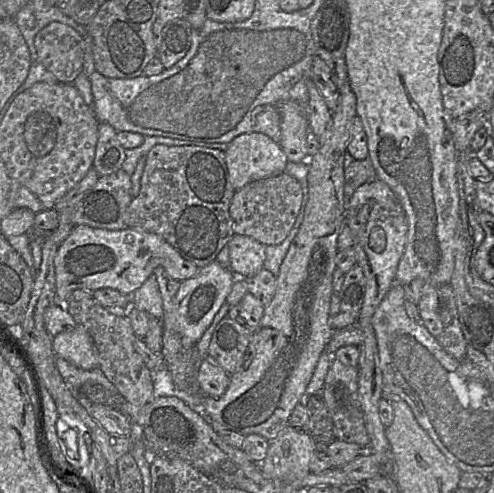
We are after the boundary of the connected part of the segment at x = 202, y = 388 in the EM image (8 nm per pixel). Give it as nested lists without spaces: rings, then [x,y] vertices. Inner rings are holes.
[[[206,355],[198,365],[197,388],[204,396],[218,398],[229,386],[230,375],[214,360]]]

